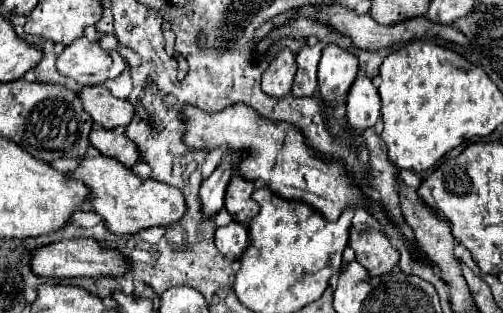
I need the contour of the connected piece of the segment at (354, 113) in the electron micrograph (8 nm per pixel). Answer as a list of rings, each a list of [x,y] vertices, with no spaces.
[[[358,77],[348,93],[348,127],[354,133],[362,133],[376,125],[380,119],[380,95],[368,77]]]

